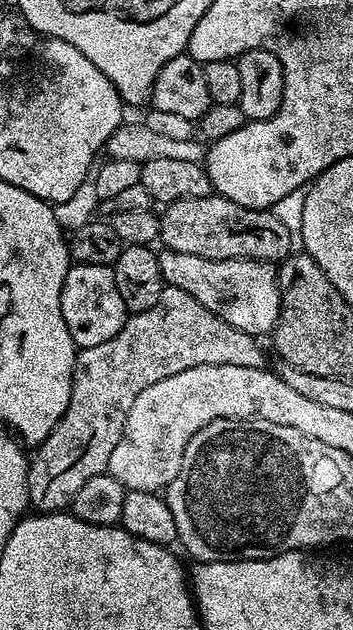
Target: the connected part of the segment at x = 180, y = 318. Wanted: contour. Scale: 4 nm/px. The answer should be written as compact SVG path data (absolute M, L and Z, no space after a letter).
M166 285L155 302L155 307L126 316L119 335L107 339L107 343L99 343L78 352L67 411L63 411L63 419L59 419L51 435L47 435L47 439L36 446L34 453L37 454L32 454L29 463L29 505L39 513L68 510L79 487L83 487L87 479L95 479L95 475L108 470L111 451L115 451L119 439L125 434L127 415L139 391L151 387L151 383L159 383L159 379L167 379L179 371L187 371L200 365L264 369L267 362L261 343L247 331L239 331L239 327L231 327L231 323L219 319L219 315L207 311L207 307L203 307L199 299L187 295L187 291L179 291L179 287L174 285Z

